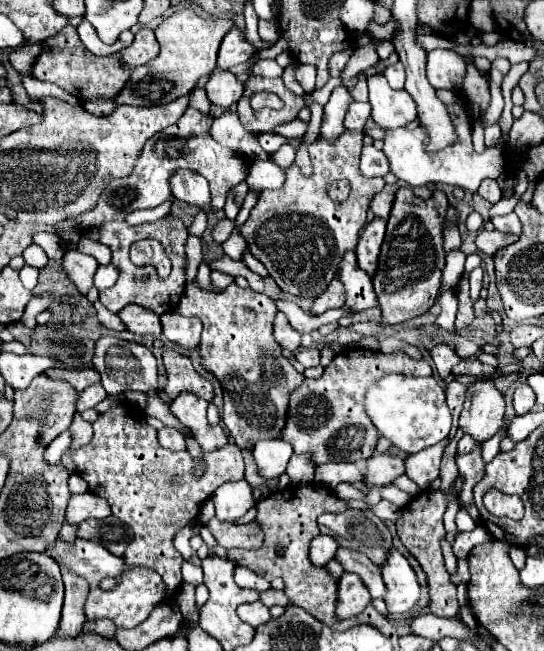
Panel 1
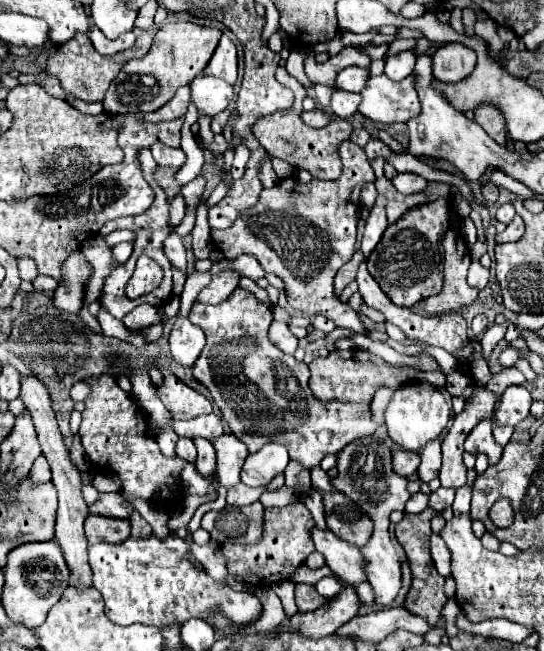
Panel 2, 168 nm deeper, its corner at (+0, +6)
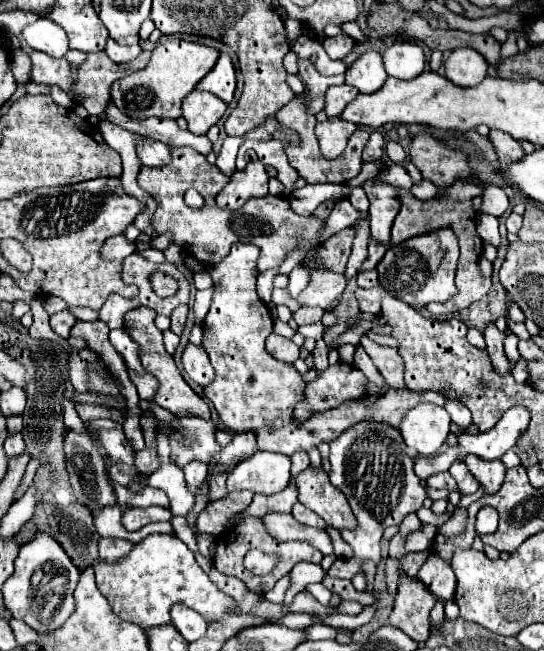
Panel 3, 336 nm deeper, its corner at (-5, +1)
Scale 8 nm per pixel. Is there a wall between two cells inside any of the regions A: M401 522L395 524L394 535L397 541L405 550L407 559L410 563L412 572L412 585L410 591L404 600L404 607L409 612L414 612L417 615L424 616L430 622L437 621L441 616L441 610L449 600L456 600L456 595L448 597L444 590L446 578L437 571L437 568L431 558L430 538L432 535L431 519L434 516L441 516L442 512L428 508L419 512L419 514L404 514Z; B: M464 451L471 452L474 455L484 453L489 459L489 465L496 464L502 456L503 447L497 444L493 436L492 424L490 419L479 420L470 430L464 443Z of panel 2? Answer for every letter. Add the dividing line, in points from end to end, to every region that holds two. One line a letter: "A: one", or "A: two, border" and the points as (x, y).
A: one
B: one

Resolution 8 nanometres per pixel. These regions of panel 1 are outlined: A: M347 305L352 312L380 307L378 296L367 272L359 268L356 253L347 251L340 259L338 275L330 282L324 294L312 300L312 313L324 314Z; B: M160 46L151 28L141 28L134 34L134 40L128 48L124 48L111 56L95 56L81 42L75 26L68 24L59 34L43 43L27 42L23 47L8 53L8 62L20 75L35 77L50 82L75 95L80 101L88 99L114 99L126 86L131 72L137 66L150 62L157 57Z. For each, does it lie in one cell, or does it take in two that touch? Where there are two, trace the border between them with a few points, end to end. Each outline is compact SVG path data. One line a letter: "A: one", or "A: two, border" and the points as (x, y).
A: two, border (338, 274), (339, 281), (343, 287), (343, 300), (346, 304)
B: two, border (42, 43), (41, 49), (31, 65), (31, 73), (33, 75)

